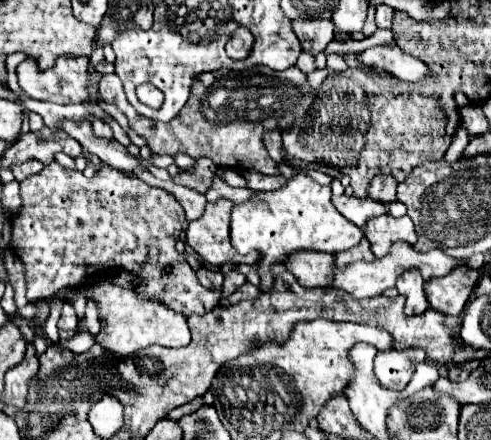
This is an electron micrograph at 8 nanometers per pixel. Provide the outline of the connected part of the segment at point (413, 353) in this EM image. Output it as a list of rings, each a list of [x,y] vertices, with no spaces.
[[[407,348],[407,350],[385,350],[385,352],[377,352],[375,358],[375,376],[379,378],[379,382],[389,388],[395,390],[395,378],[401,378],[401,390],[409,384],[415,366],[419,362],[423,362],[427,356],[421,348]]]

